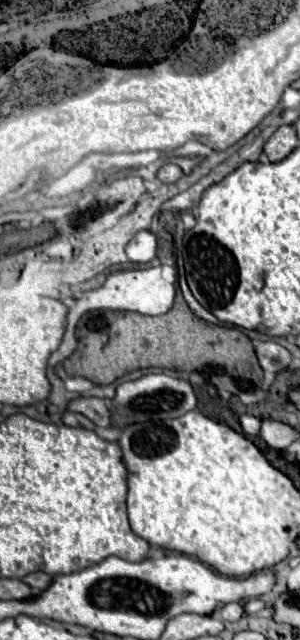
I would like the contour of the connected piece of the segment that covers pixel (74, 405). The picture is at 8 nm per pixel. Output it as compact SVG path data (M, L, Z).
M76 398L76 400L70 400L68 410L84 414L96 426L106 426L106 428L112 426L110 424L110 412L108 412L104 400L100 400L100 398Z

